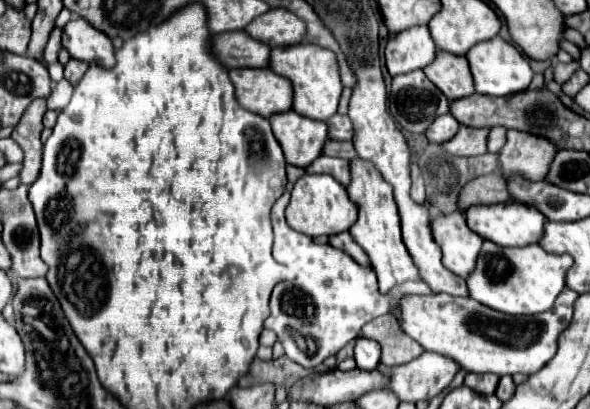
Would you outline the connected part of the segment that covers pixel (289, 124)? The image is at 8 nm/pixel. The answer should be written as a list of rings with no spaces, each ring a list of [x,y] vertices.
[[[295,111],[269,117],[275,139],[279,141],[287,163],[307,169],[313,159],[323,155],[329,137],[329,127],[323,121],[307,119]]]

